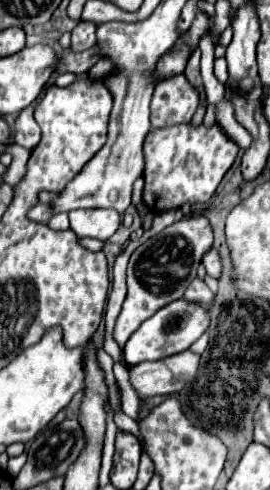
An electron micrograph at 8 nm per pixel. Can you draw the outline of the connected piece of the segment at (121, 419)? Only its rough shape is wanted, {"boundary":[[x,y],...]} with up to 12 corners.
{"boundary":[[120,408],[114,412],[116,426],[137,436],[143,446],[143,438],[137,422]]}

